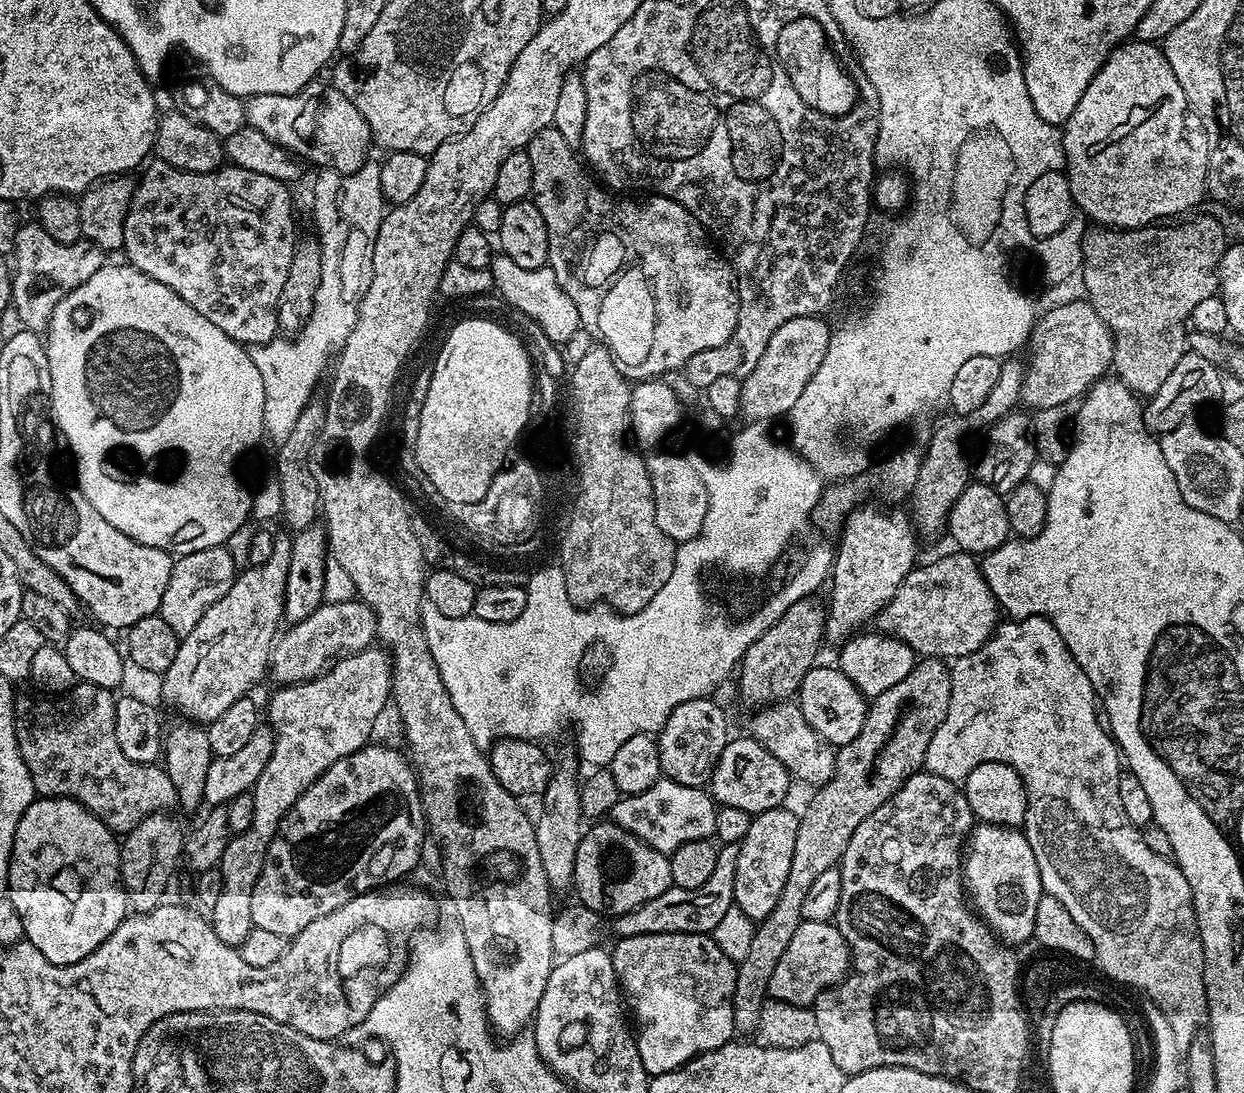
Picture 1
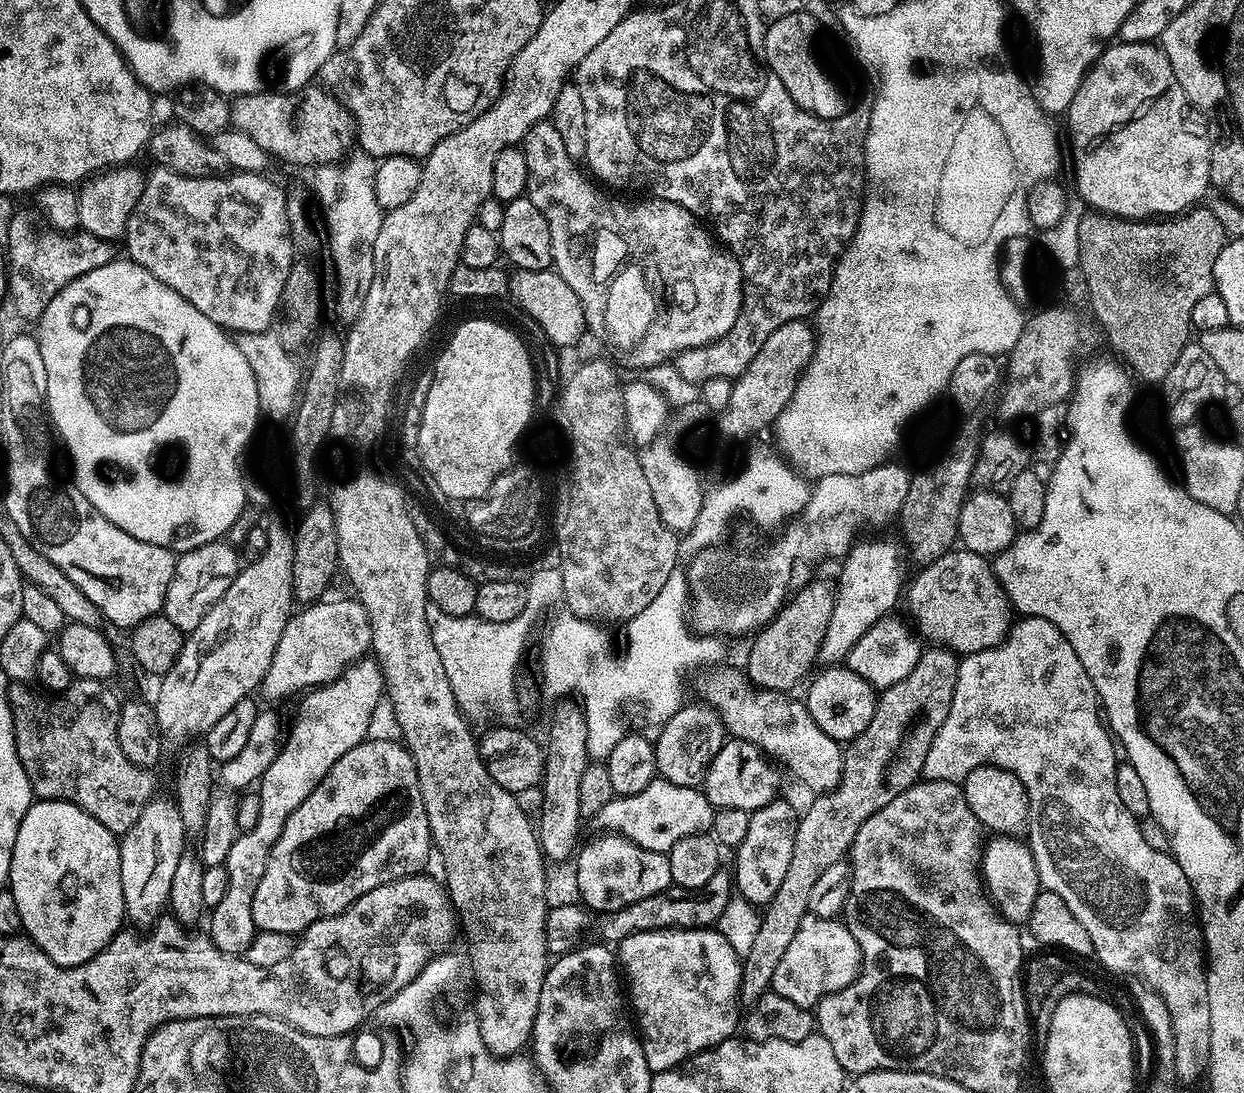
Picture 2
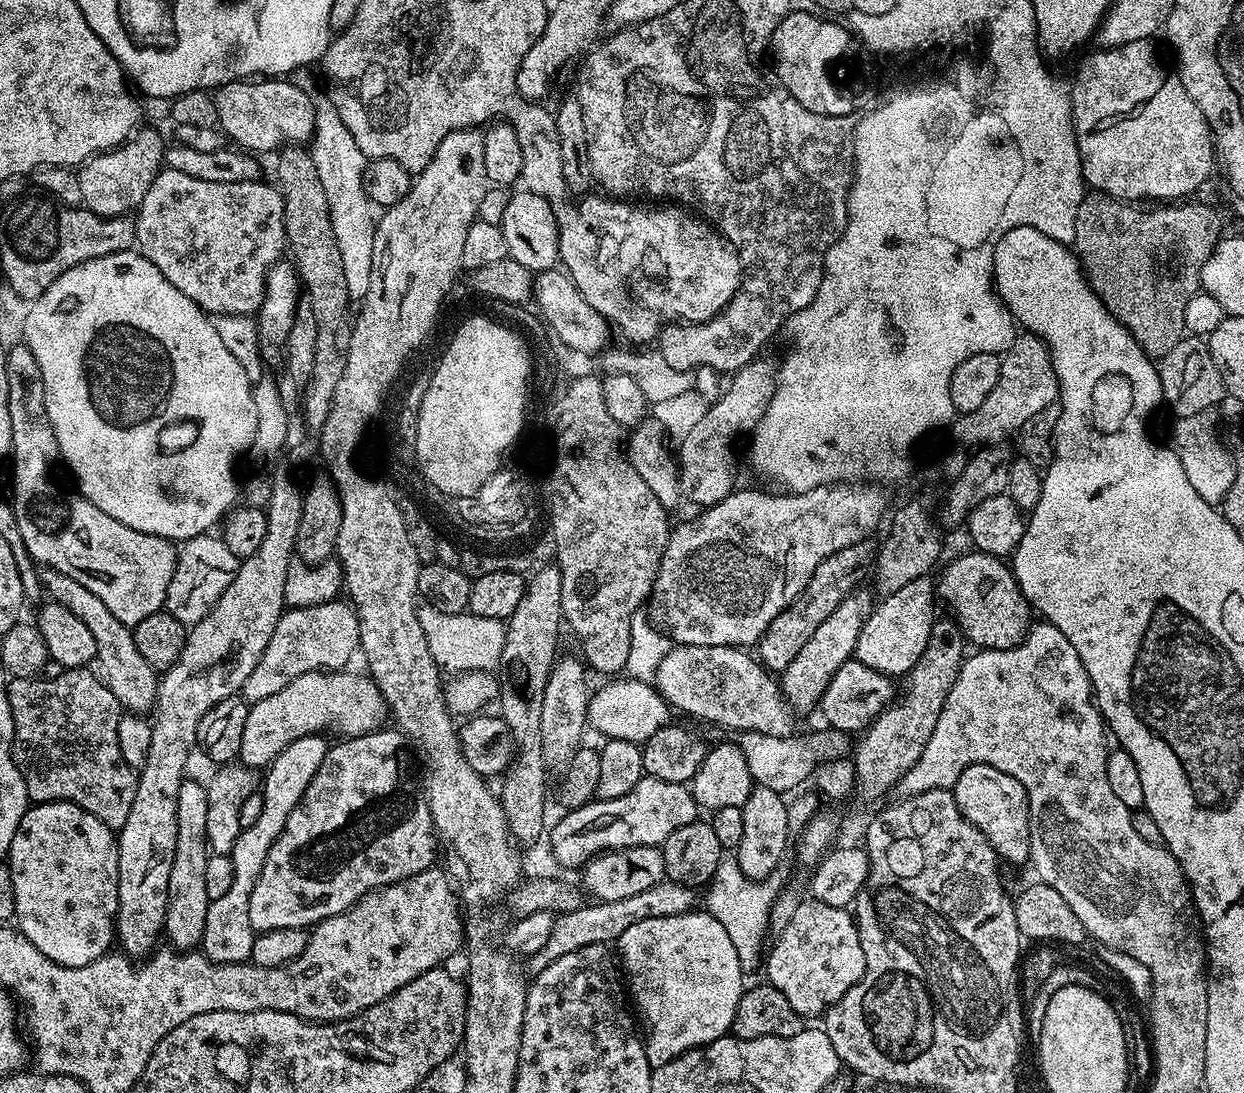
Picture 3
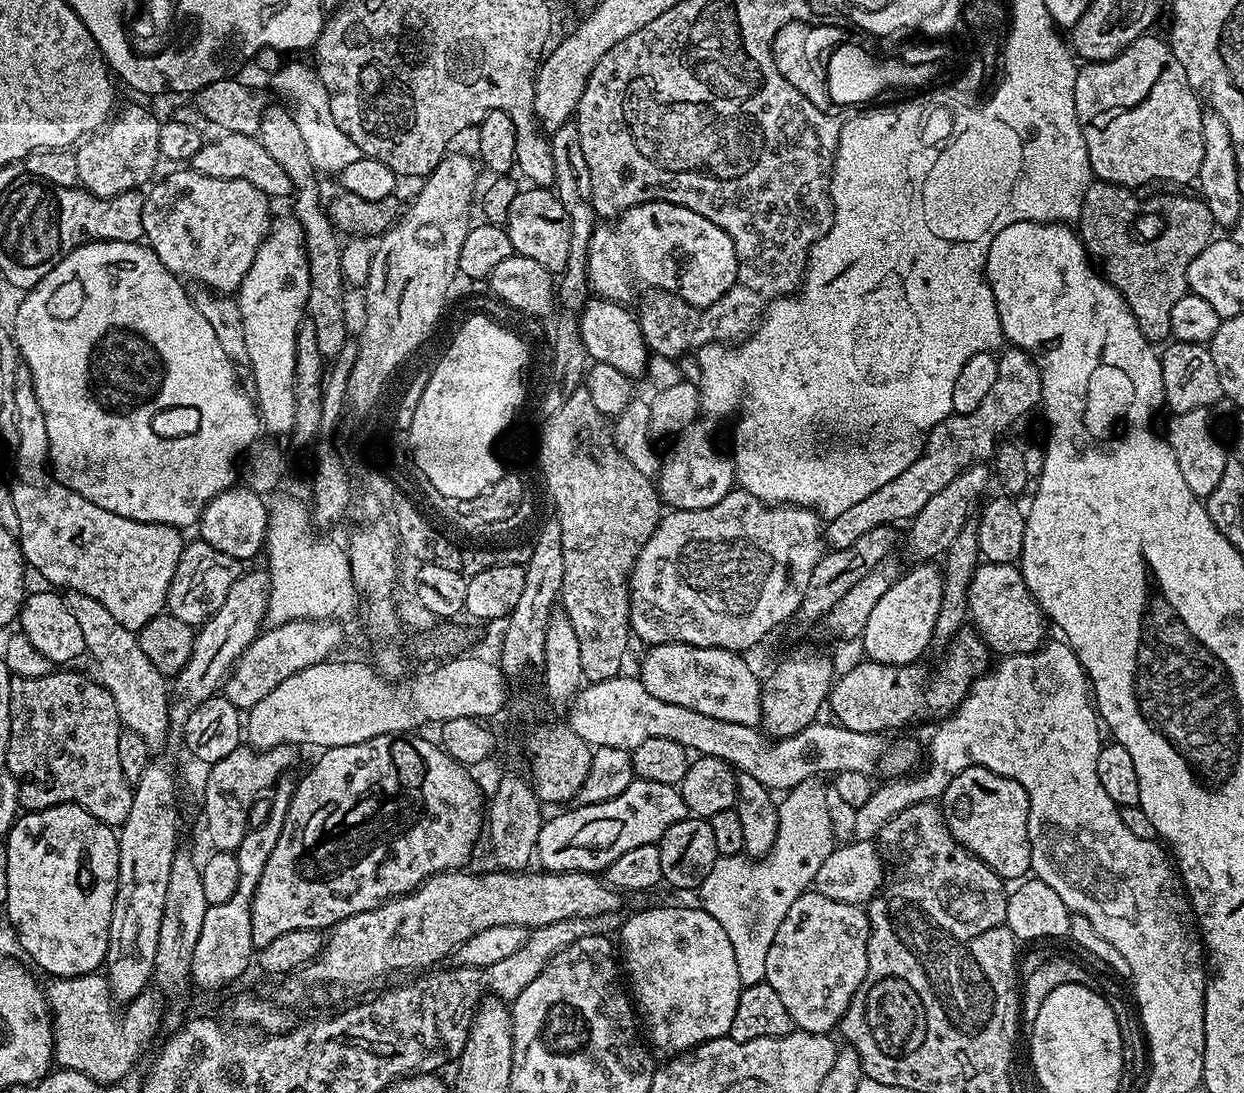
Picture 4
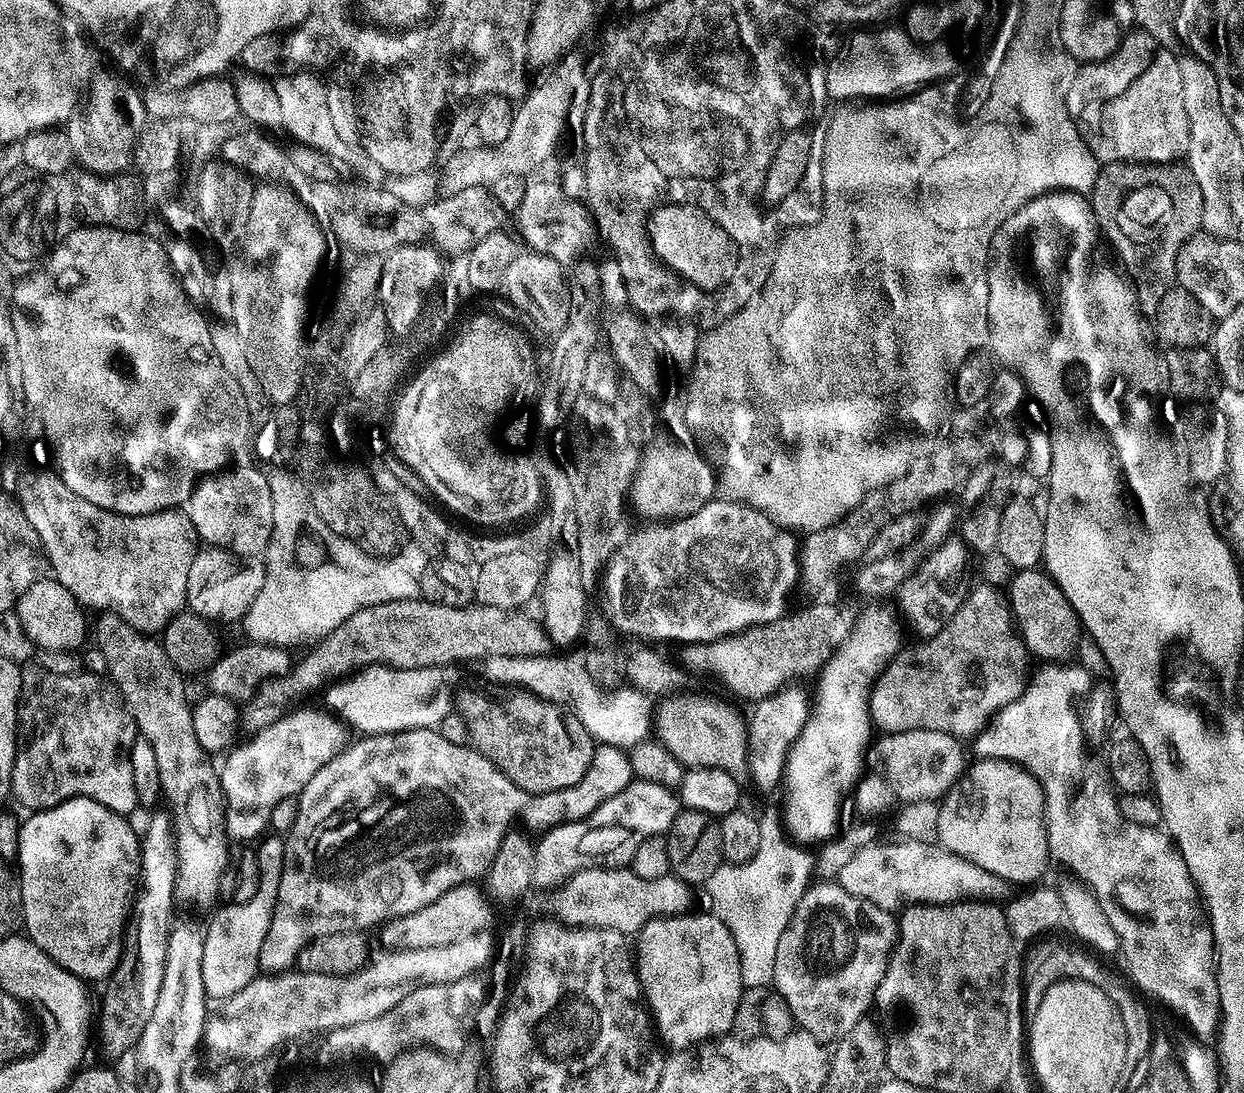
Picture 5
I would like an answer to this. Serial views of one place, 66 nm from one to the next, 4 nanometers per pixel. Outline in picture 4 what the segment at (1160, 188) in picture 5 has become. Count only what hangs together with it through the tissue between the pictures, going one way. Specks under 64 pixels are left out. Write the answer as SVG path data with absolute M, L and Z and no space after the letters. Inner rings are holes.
M1093 179L1088 185L1084 201L1080 207L1078 235L1093 257L1100 259L1099 267L1103 275L1122 294L1122 298L1130 306L1142 334L1153 342L1167 341L1172 336L1170 326L1170 310L1178 298L1189 295L1188 267L1198 254L1214 238L1214 221L1207 204L1203 199L1192 196L1152 196L1144 204L1145 216L1132 220L1129 224L1120 224L1116 220L1128 220L1132 216L1132 207L1136 204L1137 193L1130 188L1122 188L1119 184L1110 184L1106 180ZM1196 199L1196 200L1195 200ZM1156 216L1164 216L1164 226L1156 221ZM1080 227L1080 228L1079 228ZM1120 228L1120 232L1118 231ZM1104 267L1104 268L1103 268Z

